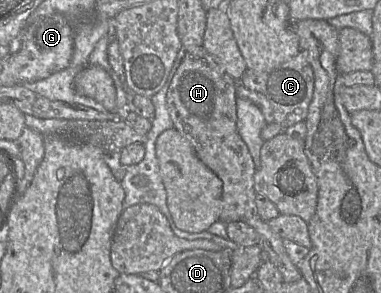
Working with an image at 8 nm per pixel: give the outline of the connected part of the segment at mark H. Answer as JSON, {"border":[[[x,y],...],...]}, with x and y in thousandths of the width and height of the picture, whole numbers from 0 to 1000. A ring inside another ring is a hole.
{"border":[[[530,157],[488,164],[486,188],[446,280],[436,355],[457,437],[501,491],[517,536],[583,618],[583,713],[575,751],[591,761],[675,734],[669,700],[669,563],[619,437],[619,287],[593,239]]]}

